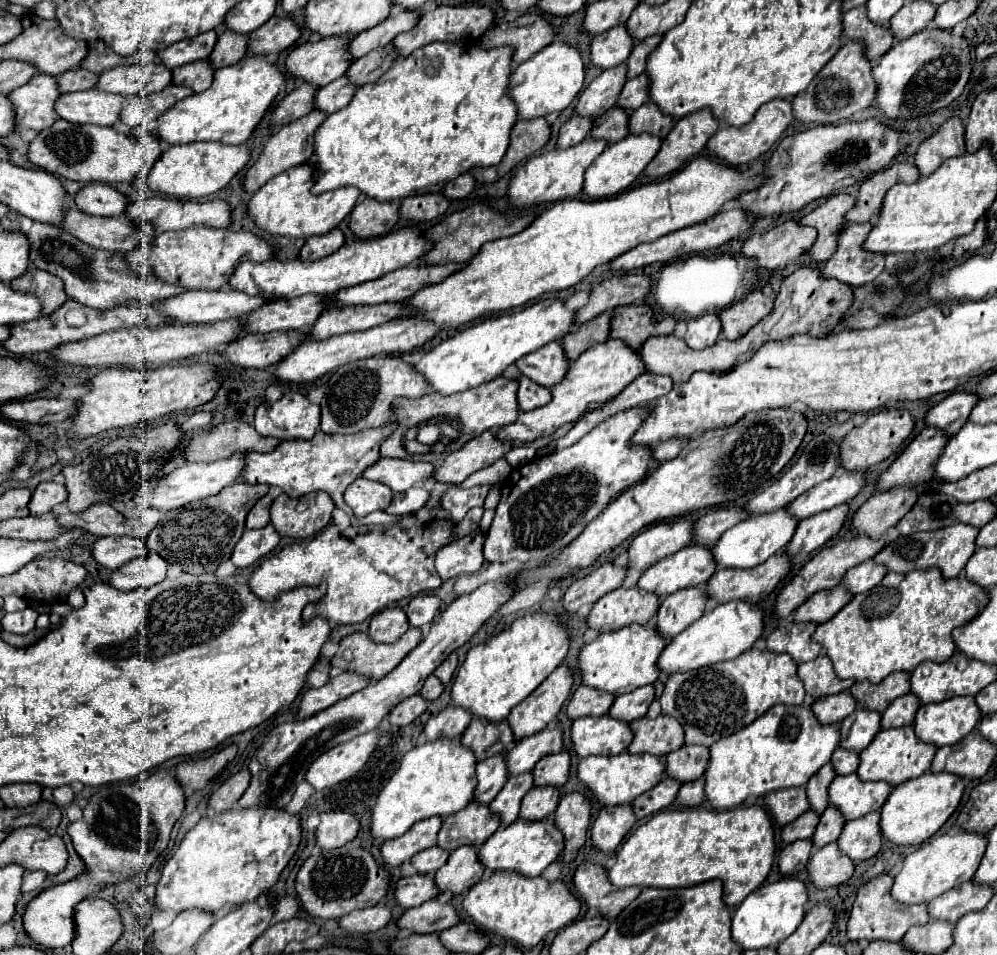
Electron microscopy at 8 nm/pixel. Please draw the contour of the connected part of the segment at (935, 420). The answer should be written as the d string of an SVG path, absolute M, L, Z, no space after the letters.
M954 392L928 412L926 424L942 428L948 436L954 436L968 422L978 400L980 396L976 392Z

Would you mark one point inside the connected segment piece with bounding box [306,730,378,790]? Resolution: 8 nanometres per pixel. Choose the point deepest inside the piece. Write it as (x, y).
(339, 763)

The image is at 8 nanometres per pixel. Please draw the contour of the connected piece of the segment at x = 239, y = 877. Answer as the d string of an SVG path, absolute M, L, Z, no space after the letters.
M232 808L228 812L204 816L194 828L186 832L178 850L164 866L160 884L156 888L156 904L162 910L170 908L174 912L190 908L220 912L228 902L234 906L252 902L276 884L280 872L286 868L286 864L298 850L300 836L300 814L290 814L286 808Z

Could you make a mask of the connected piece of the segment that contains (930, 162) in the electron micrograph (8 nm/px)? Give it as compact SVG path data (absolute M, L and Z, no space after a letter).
M950 118L920 144L916 152L916 168L920 176L930 176L944 160L962 156L964 152L964 126L960 118Z

